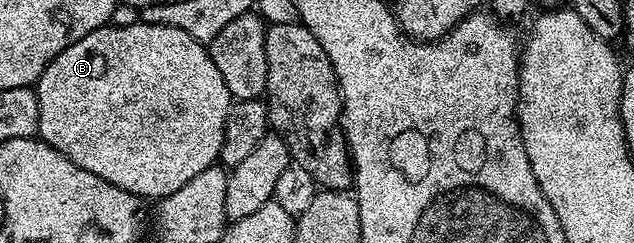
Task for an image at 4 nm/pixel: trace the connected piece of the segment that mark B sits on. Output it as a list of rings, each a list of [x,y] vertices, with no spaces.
[[[119,24],[116,28],[104,26],[85,34],[77,42],[65,46],[49,66],[39,75],[34,85],[37,94],[37,106],[39,107],[39,134],[38,139],[44,140],[53,150],[65,154],[81,170],[89,170],[89,174],[97,174],[97,178],[105,178],[105,182],[113,182],[121,190],[140,198],[155,196],[162,198],[173,194],[173,190],[181,190],[189,178],[197,178],[206,173],[206,168],[211,163],[219,160],[219,151],[225,138],[225,122],[233,103],[233,97],[229,94],[229,86],[225,86],[225,78],[221,78],[221,70],[213,66],[213,58],[210,51],[197,38],[185,34],[185,30],[177,30],[173,26],[164,24]]]

